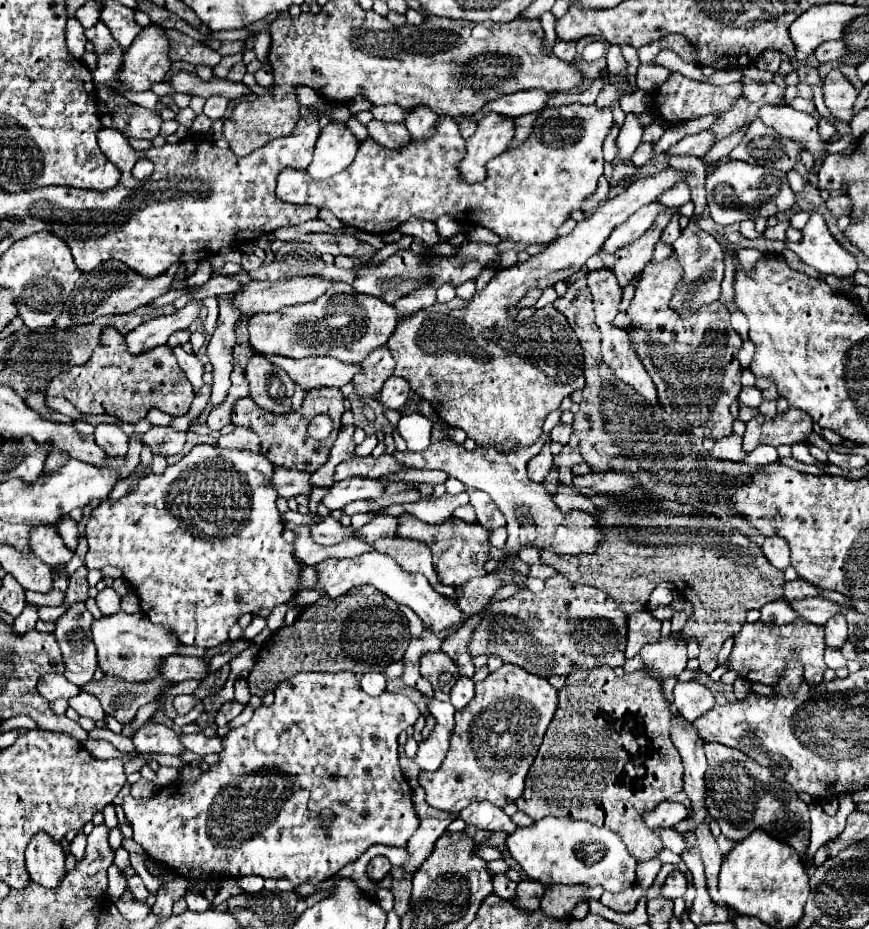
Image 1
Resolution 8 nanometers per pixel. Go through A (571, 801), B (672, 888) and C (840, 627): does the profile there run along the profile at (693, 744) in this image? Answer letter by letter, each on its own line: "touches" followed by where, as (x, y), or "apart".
A: touches (670, 734)
B: apart
C: apart

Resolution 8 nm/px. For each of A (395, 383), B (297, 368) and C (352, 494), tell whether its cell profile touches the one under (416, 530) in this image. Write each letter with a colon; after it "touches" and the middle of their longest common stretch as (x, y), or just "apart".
A: apart
B: apart
C: apart

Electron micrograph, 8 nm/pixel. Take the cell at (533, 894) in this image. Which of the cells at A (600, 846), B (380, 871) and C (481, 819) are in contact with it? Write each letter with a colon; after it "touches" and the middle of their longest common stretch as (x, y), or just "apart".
A: touches (538, 881)
B: apart
C: apart

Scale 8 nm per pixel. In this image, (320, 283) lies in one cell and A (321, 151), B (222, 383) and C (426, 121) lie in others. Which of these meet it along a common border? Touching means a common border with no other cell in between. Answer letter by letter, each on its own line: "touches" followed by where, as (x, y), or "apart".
A: apart
B: touches (234, 305)
C: apart

